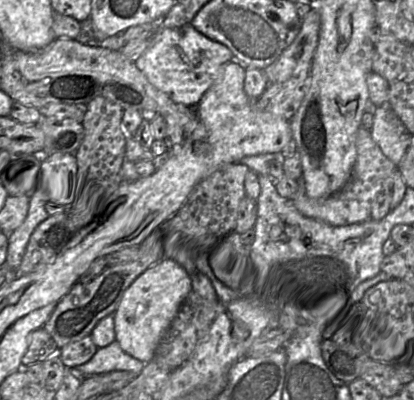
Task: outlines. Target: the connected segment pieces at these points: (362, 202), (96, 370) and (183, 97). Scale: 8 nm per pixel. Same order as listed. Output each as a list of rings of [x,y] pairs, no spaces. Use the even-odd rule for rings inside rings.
[[[359,128],[356,138],[357,159],[351,176],[346,184],[337,192],[326,198],[313,199],[307,196],[303,182],[303,175],[299,180],[299,188],[291,199],[294,207],[304,216],[323,221],[332,226],[347,226],[362,223],[371,218],[372,204],[378,194],[383,192],[385,180],[398,166],[388,159],[374,142],[371,130]]]
[[[118,341],[98,348],[94,356],[85,364],[70,369],[79,379],[112,371],[127,371],[138,375],[145,364],[124,352]]]
[[[188,23],[179,28],[163,29],[136,65],[149,82],[171,100],[197,108],[225,64],[232,60],[235,60],[233,53],[225,45],[209,39]]]

